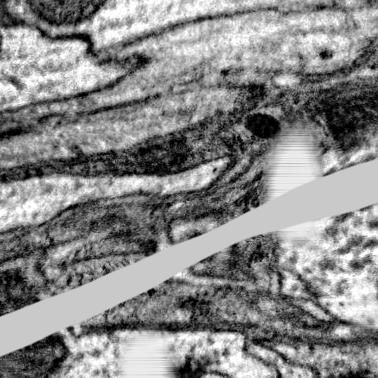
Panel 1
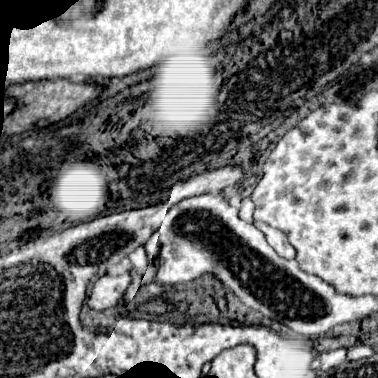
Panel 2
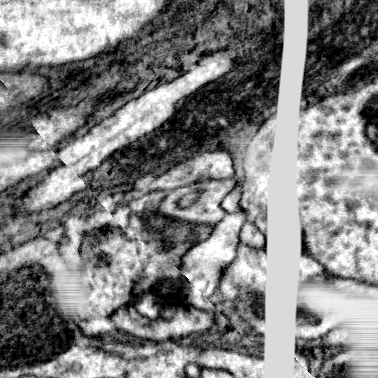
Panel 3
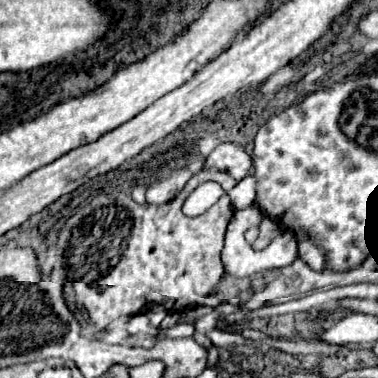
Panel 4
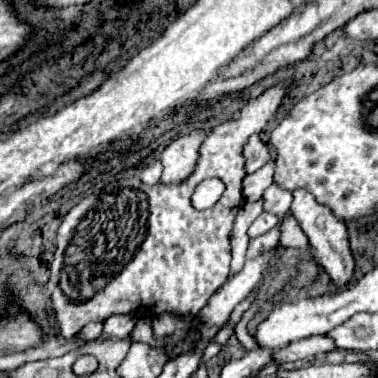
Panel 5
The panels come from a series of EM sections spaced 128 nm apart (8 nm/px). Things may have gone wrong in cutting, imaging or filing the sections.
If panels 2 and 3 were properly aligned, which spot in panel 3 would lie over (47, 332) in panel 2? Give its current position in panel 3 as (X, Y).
(48, 328)

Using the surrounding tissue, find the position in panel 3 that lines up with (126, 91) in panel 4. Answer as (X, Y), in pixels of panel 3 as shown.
(117, 85)

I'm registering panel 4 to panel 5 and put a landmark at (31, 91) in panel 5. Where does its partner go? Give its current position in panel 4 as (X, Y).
(20, 92)

